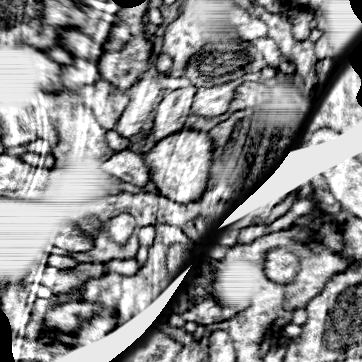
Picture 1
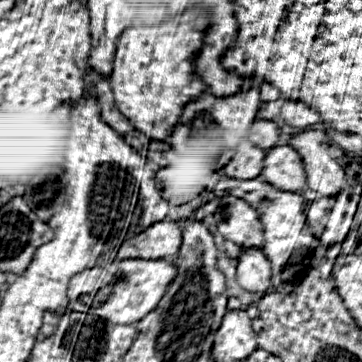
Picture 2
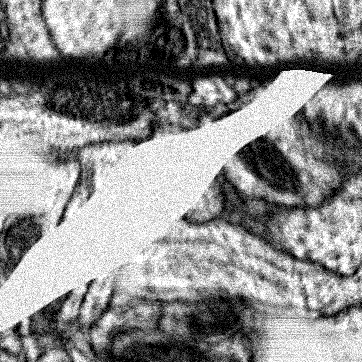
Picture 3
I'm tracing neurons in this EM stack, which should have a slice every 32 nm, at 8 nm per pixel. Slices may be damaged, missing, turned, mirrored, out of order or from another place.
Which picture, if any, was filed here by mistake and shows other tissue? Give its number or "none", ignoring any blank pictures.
1

